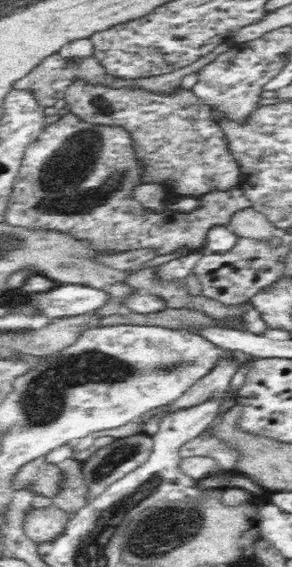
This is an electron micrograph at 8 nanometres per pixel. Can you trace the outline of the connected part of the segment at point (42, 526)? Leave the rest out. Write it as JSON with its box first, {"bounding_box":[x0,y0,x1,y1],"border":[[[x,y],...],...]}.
{"bounding_box":[24,506,68,546],"border":[[[48,506],[48,508],[28,508],[24,516],[24,534],[38,546],[42,542],[52,542],[58,538],[68,522],[68,514],[60,510],[58,506]]]}

